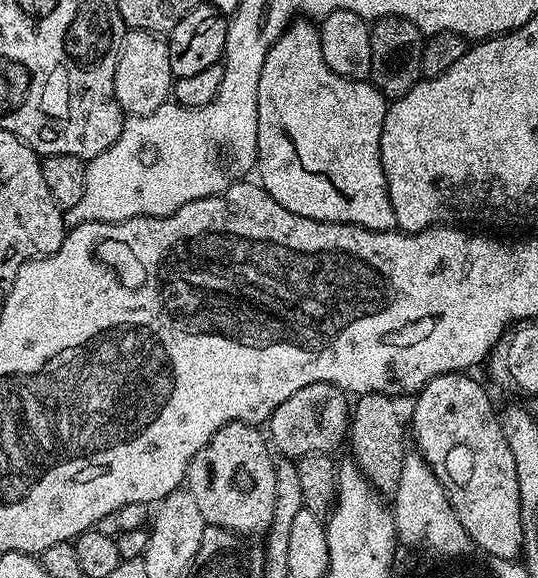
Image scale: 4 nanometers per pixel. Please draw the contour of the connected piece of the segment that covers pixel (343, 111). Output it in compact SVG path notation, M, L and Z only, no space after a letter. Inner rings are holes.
M295 18L287 25L287 29L277 38L277 42L265 54L265 66L261 66L261 82L257 82L257 177L258 183L285 210L293 214L301 214L301 218L313 218L330 224L356 224L374 232L390 232L396 227L393 214L393 202L389 198L385 170L381 166L381 130L385 126L385 114L389 107L387 97L382 96L378 88L367 80L350 80L333 70L325 62L325 54L321 54L321 38L318 27L310 19Z

